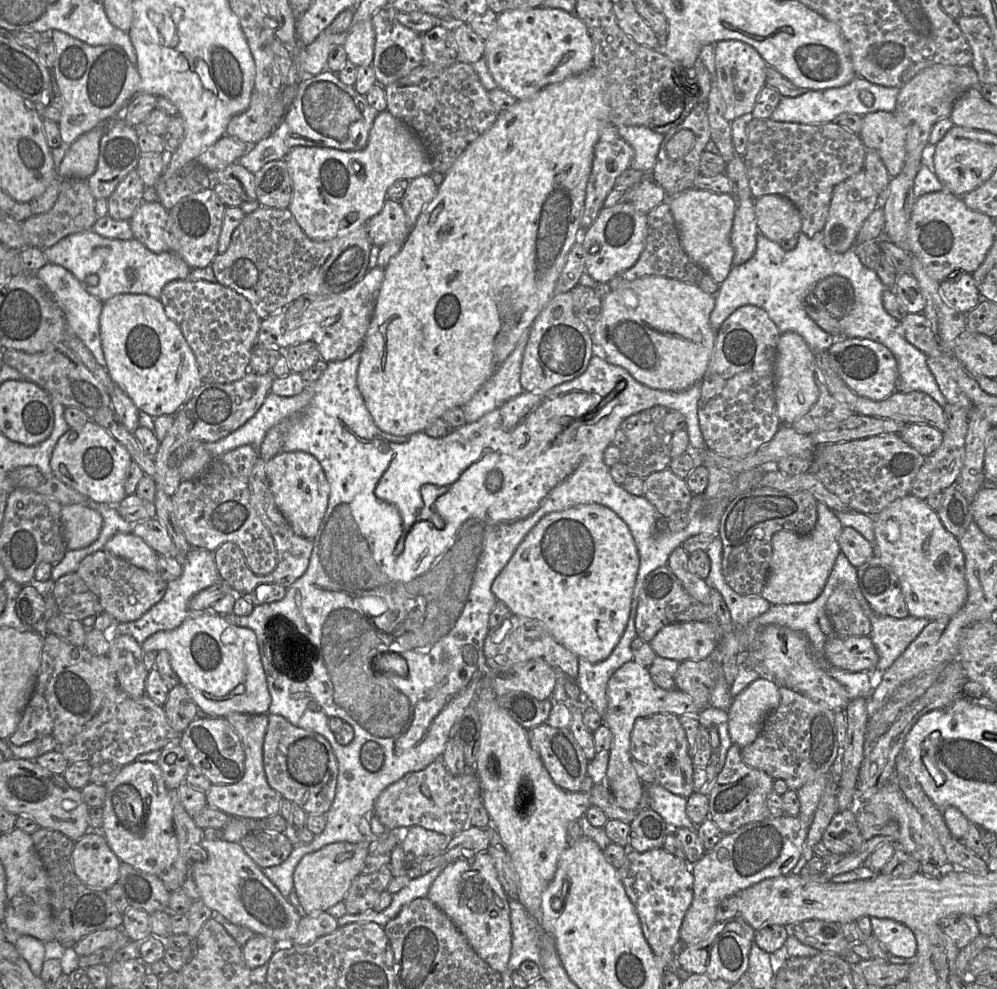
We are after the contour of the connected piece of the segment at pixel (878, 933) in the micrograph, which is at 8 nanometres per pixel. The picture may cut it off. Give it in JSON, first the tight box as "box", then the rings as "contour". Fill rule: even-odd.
{"box":[870,917,917,959],"contour":[[[870,917],[872,934],[881,942],[889,955],[914,959],[917,942],[914,933],[906,925],[889,918]]]}

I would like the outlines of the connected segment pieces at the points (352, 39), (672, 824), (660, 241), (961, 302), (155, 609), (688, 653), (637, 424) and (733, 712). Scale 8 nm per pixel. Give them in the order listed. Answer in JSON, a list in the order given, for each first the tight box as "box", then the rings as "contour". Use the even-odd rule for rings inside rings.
[{"box":[343,19,375,68],"contour":[[[371,19],[353,25],[343,44],[348,60],[357,68],[372,65],[374,46],[375,31]]]},{"box":[644,783,698,830],"contour":[[[658,783],[644,785],[650,808],[665,820],[670,829],[684,827],[696,830],[698,825],[695,825],[686,813],[687,798],[668,791]]]},{"box":[618,201,719,296],"contour":[[[663,201],[647,214],[647,239],[645,248],[637,262],[629,269],[618,274],[618,280],[633,281],[644,276],[663,276],[674,278],[698,286],[706,293],[715,296],[719,284],[695,264],[685,253],[680,243],[679,234],[668,201]]]},{"box":[939,274,981,315],"contour":[[[960,274],[942,281],[939,285],[945,301],[965,315],[975,308],[981,300],[972,274]]]},{"box":[116,548,222,645],"contour":[[[191,548],[181,561],[181,575],[177,579],[167,582],[166,591],[162,599],[146,611],[139,619],[118,623],[116,627],[117,634],[130,635],[141,645],[149,636],[158,631],[177,628],[184,620],[192,615],[188,608],[189,599],[218,581],[222,581],[214,560],[214,552],[201,548]]]},{"box":[649,621,719,662],"contour":[[[707,621],[677,622],[661,628],[649,644],[656,655],[683,662],[685,660],[702,660],[709,658],[716,650],[719,638],[719,624],[717,629]]]},{"box":[620,410,672,479],"contour":[[[648,410],[624,419],[620,429],[627,436],[620,462],[626,465],[629,475],[645,479],[651,473],[669,467],[672,434],[661,424],[654,423]]]},{"box":[728,677,780,748],"contour":[[[764,677],[737,694],[728,710],[728,732],[733,744],[743,748],[759,735],[766,716],[780,702],[779,685]]]}]

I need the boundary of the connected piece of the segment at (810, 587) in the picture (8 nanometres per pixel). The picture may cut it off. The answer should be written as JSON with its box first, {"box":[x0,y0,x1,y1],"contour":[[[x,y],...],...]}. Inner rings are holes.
{"box":[760,503,842,605],"contour":[[[817,503],[817,522],[807,535],[782,530],[772,537],[770,571],[760,595],[771,605],[809,603],[823,591],[827,579],[841,552],[839,536],[842,524],[835,512],[825,504]]]}

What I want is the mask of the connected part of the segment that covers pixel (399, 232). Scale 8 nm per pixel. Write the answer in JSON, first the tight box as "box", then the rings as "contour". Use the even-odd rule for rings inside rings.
{"box":[366,199,411,247],"contour":[[[386,199],[382,210],[366,223],[372,245],[382,247],[391,241],[404,242],[411,227],[400,201]]]}

